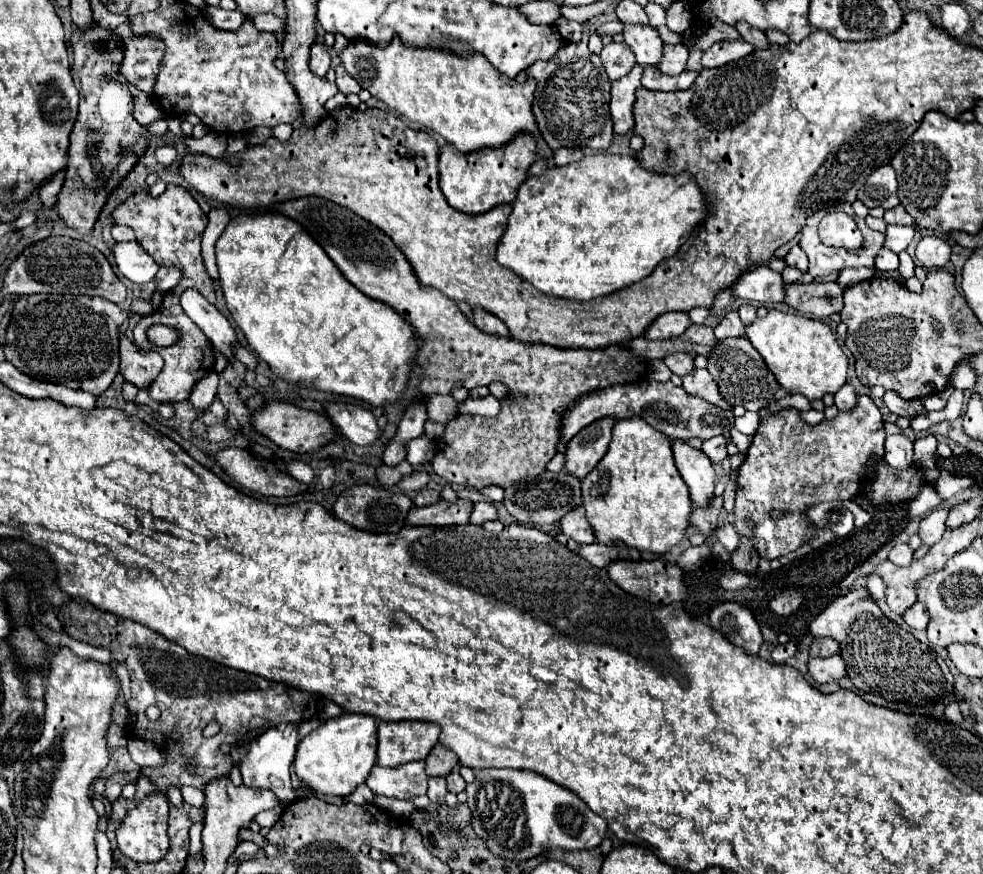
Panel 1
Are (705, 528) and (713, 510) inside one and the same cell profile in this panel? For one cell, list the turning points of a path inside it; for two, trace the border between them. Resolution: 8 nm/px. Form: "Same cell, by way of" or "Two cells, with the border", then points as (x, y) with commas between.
Same cell, by way of (701, 523)

